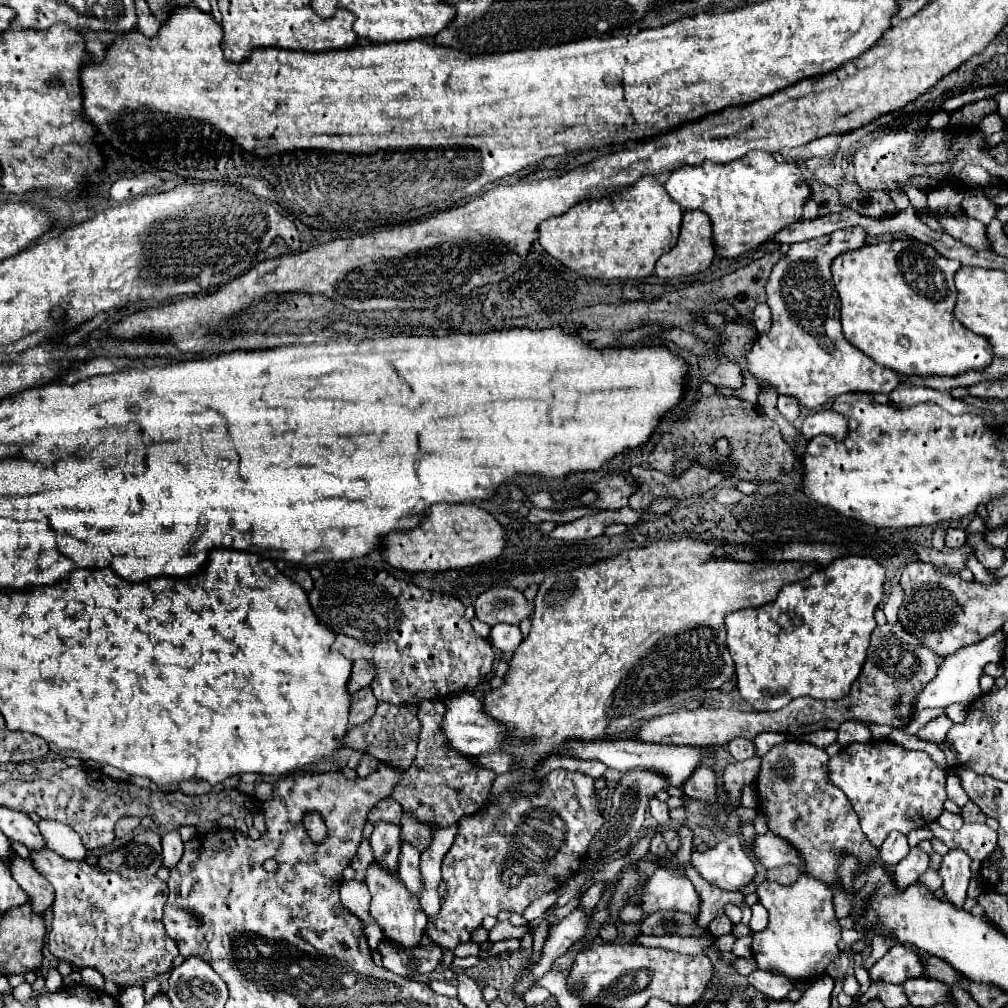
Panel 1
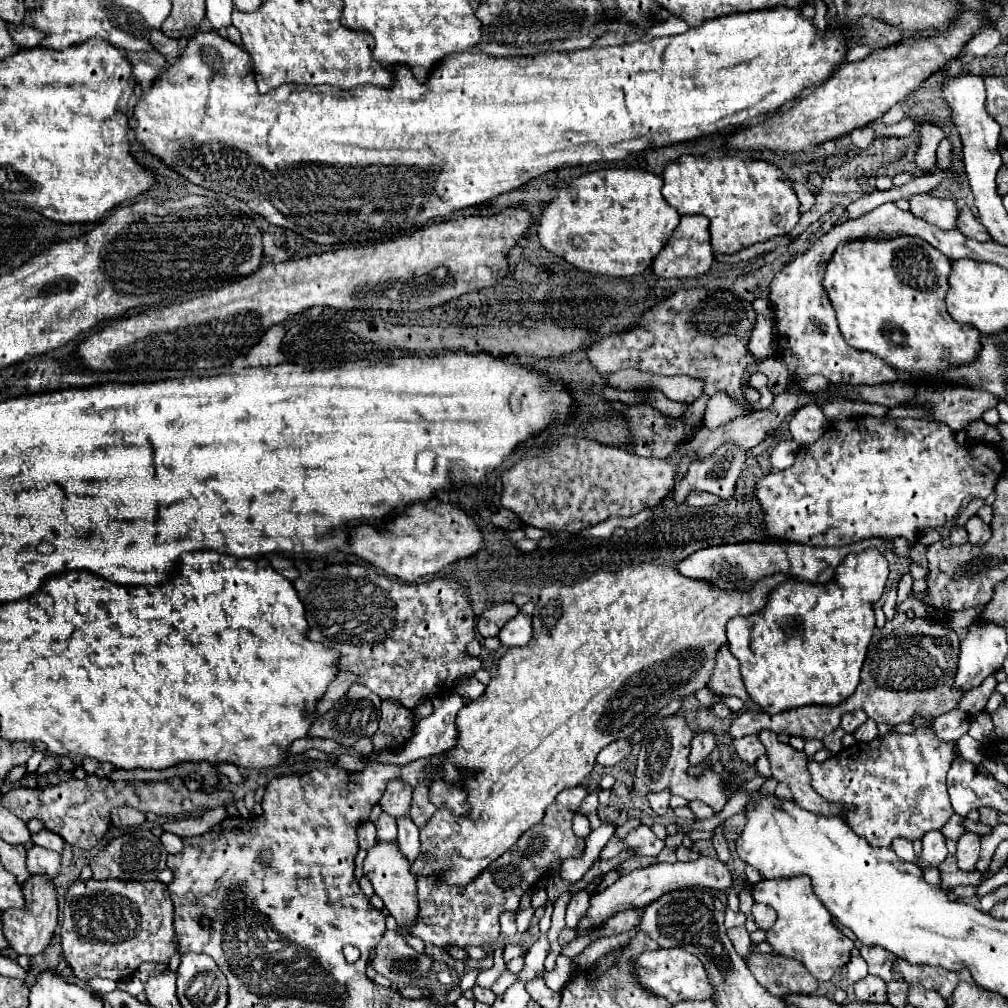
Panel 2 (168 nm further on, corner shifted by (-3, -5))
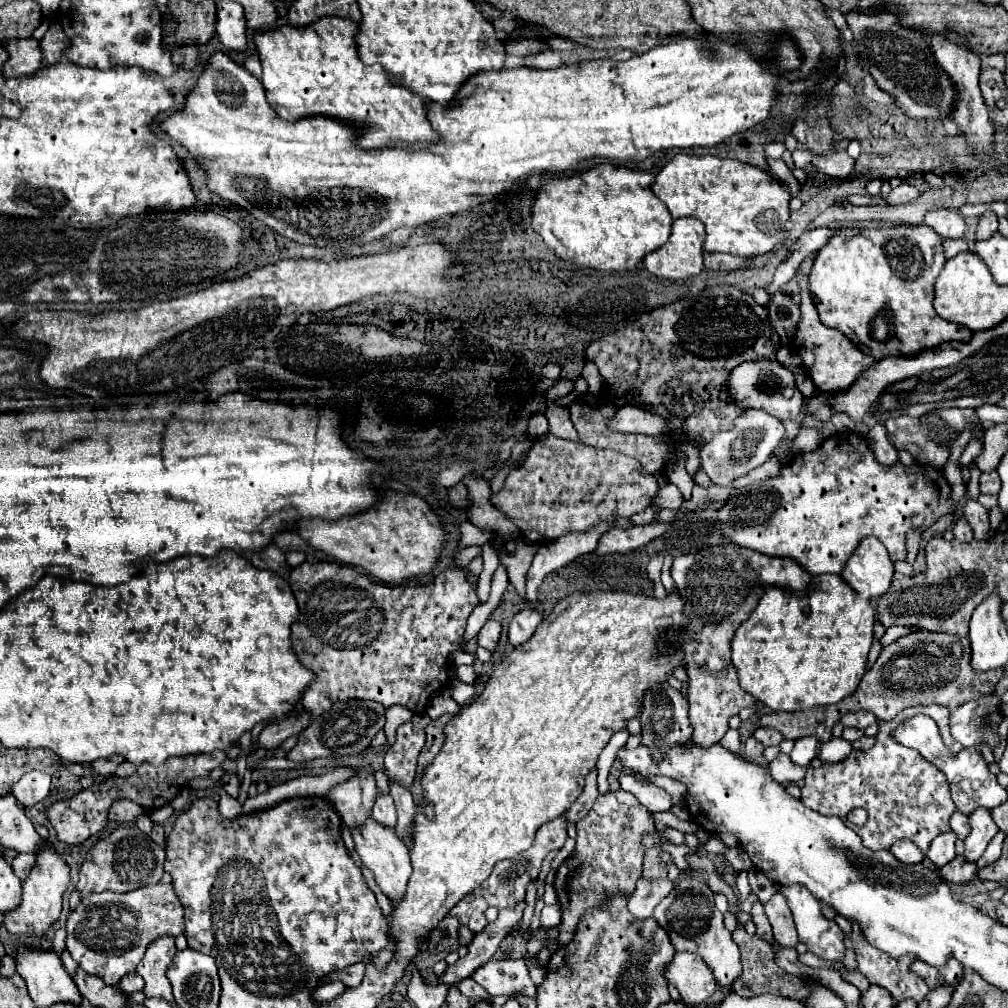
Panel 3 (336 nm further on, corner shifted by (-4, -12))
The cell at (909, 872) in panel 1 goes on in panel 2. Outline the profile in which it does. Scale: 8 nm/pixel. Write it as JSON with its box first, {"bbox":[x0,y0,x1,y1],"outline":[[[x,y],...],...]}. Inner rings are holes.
{"bbox":[919,831,947,867],"outline":[[[931,831],[923,837],[923,851],[919,855],[921,865],[933,865],[937,867],[947,857],[945,837],[941,831]]]}

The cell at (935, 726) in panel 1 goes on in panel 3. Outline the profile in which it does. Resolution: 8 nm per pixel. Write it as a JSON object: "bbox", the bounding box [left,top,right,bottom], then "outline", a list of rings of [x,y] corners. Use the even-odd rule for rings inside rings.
{"bbox":[950,694,1002,748],"outline":[[[992,694],[970,700],[950,712],[952,738],[958,740],[962,746],[986,742],[994,748],[998,742],[996,730],[1002,722],[1000,716],[1000,702]]]}

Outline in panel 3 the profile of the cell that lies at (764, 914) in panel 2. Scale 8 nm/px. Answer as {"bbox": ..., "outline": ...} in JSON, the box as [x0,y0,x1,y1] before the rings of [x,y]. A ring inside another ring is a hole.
{"bbox":[766,894,798,948],"outline":[[[774,894],[766,904],[766,916],[772,924],[772,932],[774,938],[780,946],[784,948],[794,948],[798,944],[798,936],[796,936],[796,928],[794,928],[794,920],[790,914],[790,908],[784,900],[782,894]]]}

